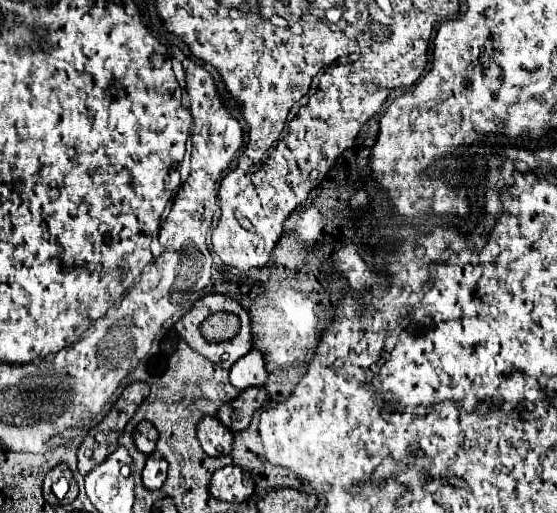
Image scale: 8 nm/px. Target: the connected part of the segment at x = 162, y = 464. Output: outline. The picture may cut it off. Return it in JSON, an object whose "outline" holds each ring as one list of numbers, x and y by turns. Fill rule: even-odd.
{"outline":[[155,451,149,455,145,469,143,469,143,485,151,491,159,489,167,477,167,461]]}

